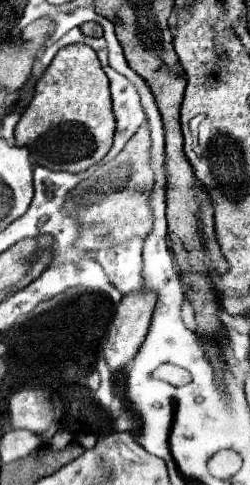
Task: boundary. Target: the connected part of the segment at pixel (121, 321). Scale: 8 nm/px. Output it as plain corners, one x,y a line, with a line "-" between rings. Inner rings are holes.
143,289
121,299
105,345
105,359
111,371
123,369
143,345
155,303
157,293

